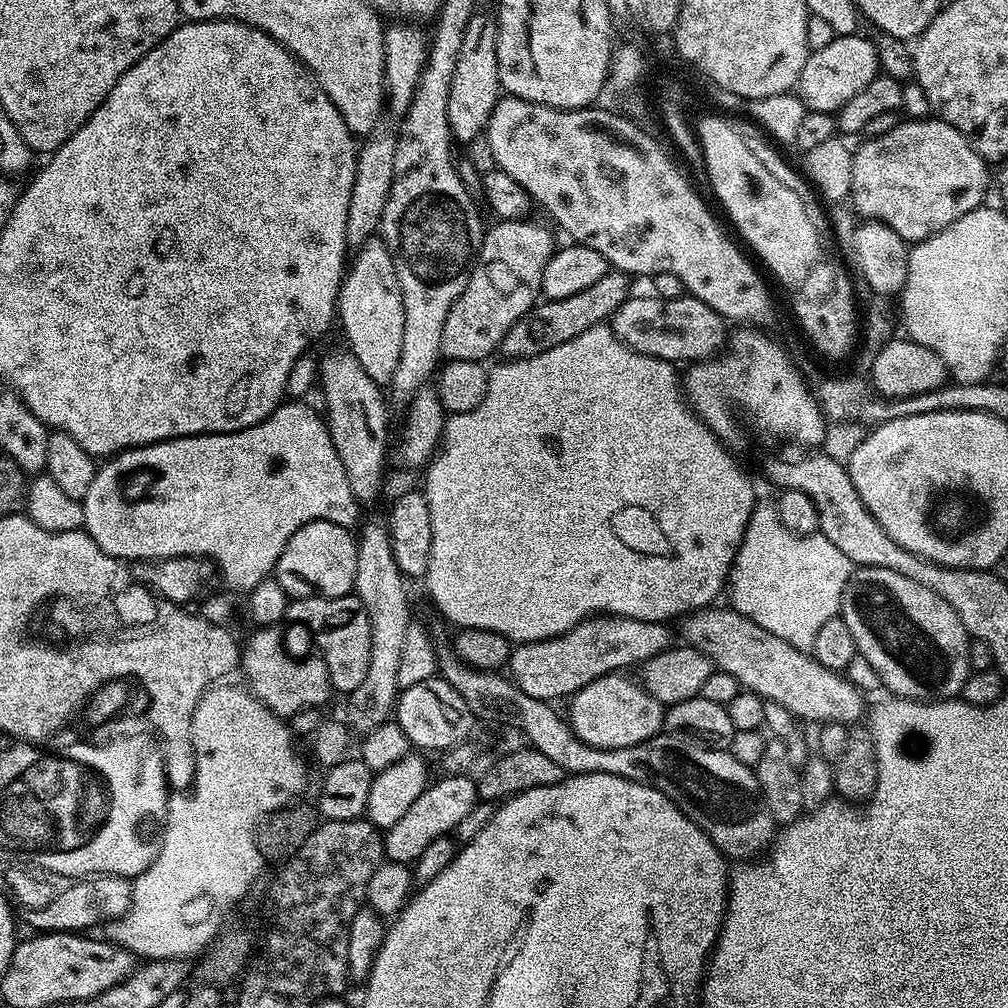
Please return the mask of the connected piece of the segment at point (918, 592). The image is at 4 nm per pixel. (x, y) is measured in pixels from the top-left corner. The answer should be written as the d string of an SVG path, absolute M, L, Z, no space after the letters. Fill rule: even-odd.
M857 567L844 591L842 615L844 621L850 626L850 634L854 634L857 653L862 658L866 658L871 666L874 666L883 687L887 690L889 688L892 691L889 693L893 697L902 700L950 700L960 696L962 686L968 681L970 675L970 650L968 649L970 637L962 626L962 618L958 618L958 614L954 614L954 606L950 606L950 602L946 602L946 598L934 594L934 590L926 590L926 586L918 586L918 582L913 582L911 578L906 578L902 574L894 574L894 570Z

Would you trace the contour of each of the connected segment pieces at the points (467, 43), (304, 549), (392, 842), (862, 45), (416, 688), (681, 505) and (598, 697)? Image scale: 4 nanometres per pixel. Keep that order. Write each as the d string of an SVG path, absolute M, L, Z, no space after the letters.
M478 10L466 26L466 38L462 38L462 51L458 53L458 66L454 66L454 82L450 82L450 102L446 114L450 118L453 141L468 144L485 135L490 114L502 99L498 74L498 30L496 17L491 11Z
M315 520L300 525L286 542L286 550L276 563L274 578L292 598L338 598L354 589L354 574L358 570L356 536L345 525L329 520Z
M450 774L442 778L429 783L411 803L410 810L383 833L384 854L388 860L411 865L420 857L422 850L434 842L434 838L449 835L458 826L458 822L462 822L462 818L474 810L478 803L476 780L468 777L468 774Z
M836 35L830 46L809 52L806 66L802 66L798 95L807 111L836 114L842 106L846 106L846 102L850 102L850 98L854 98L854 94L866 90L866 86L870 86L870 82L880 71L879 56L867 35Z
M435 674L426 681L403 689L397 695L394 722L400 727L402 734L406 734L413 749L429 748L430 751L439 753L441 750L455 748L457 744L465 743L471 737L468 735L472 732L474 717L462 694L458 694L458 690L450 686L450 682Z
M607 323L590 326L590 330L582 330L578 338L570 338L570 342L562 342L562 346L554 346L554 350L546 350L534 358L522 358L521 360L509 360L500 362L496 369L492 368L488 373L488 385L486 396L480 405L468 413L449 415L444 422L444 435L438 449L438 454L433 456L423 473L424 485L422 491L426 502L430 506L430 566L426 583L428 583L428 596L432 604L449 620L456 624L457 629L477 628L478 630L494 630L494 634L502 634L510 642L516 644L529 644L539 640L549 640L555 636L561 636L578 626L589 616L607 614L609 616L625 616L626 618L638 618L646 622L672 622L683 617L689 612L699 612L701 608L709 607L716 595L725 591L728 576L732 573L732 563L740 549L742 538L746 534L747 523L750 522L752 509L757 506L758 498L752 489L752 480L736 465L736 460L731 456L729 449L723 440L719 440L710 429L704 425L704 421L692 411L682 387L681 377L676 376L677 365L675 363L660 360L656 356L647 356L636 352L633 348L627 348L612 332Z
M612 672L609 676L590 682L590 686L582 686L575 696L571 697L572 704L566 711L566 719L586 742L586 746L598 746L602 750L618 750L622 746L638 746L650 738L661 735L664 726L665 705L659 704L639 679L632 680L628 674Z

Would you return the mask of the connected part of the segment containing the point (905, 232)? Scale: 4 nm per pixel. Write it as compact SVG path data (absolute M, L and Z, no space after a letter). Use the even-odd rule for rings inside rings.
M939 118L922 120L905 119L897 122L894 130L886 134L868 136L865 144L852 154L852 194L850 204L865 221L877 220L890 226L905 242L919 242L934 233L950 226L962 214L981 207L985 203L984 195L990 192L990 168L972 147L971 140L962 135L954 126Z

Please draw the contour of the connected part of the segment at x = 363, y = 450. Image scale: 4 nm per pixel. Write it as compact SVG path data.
M351 350L344 352L328 352L319 357L320 374L318 377L319 391L324 391L324 408L328 433L338 450L338 458L342 458L342 466L346 470L346 478L350 478L350 490L357 504L367 506L380 496L384 482L384 459L388 456L388 404L384 401L385 389L362 370L362 362L354 358Z

